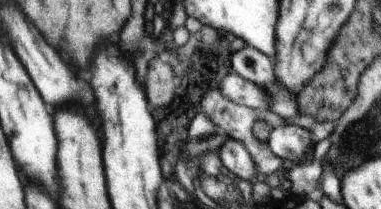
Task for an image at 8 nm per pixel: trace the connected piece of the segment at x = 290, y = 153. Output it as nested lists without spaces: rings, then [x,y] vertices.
[[[283,126],[273,129],[267,141],[271,151],[282,160],[293,164],[310,164],[314,158],[314,141],[311,132],[300,126]]]

